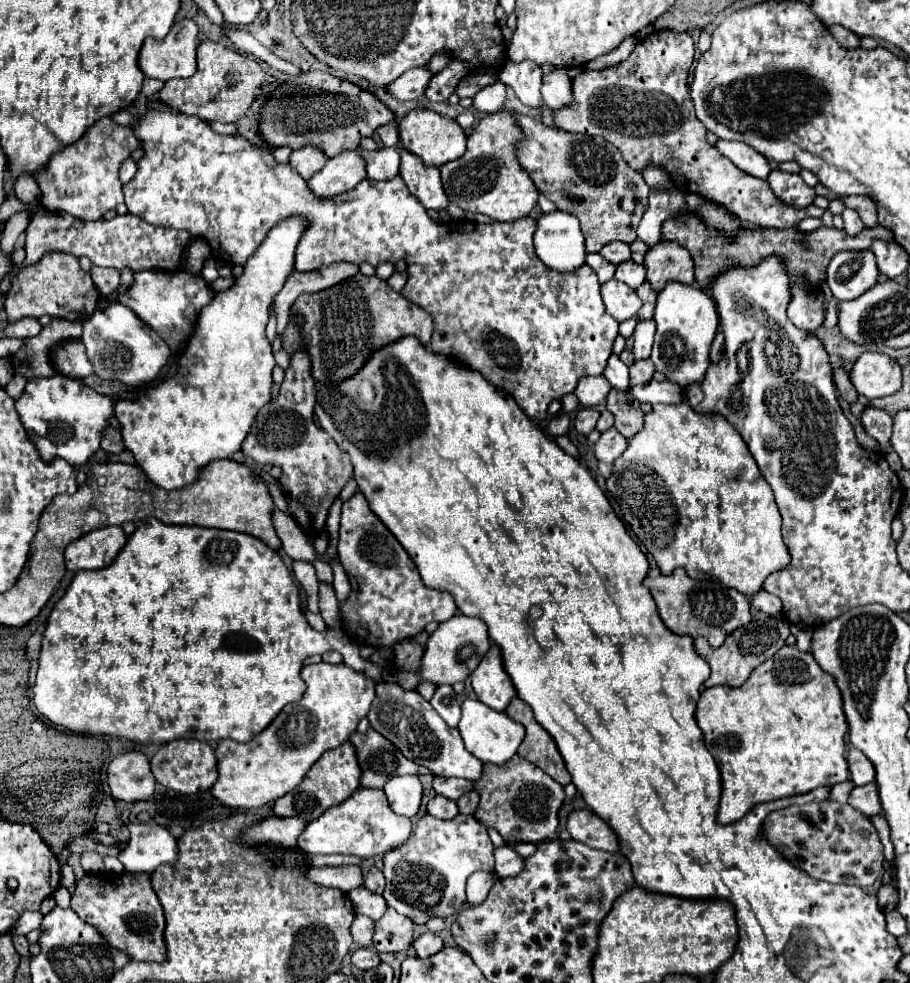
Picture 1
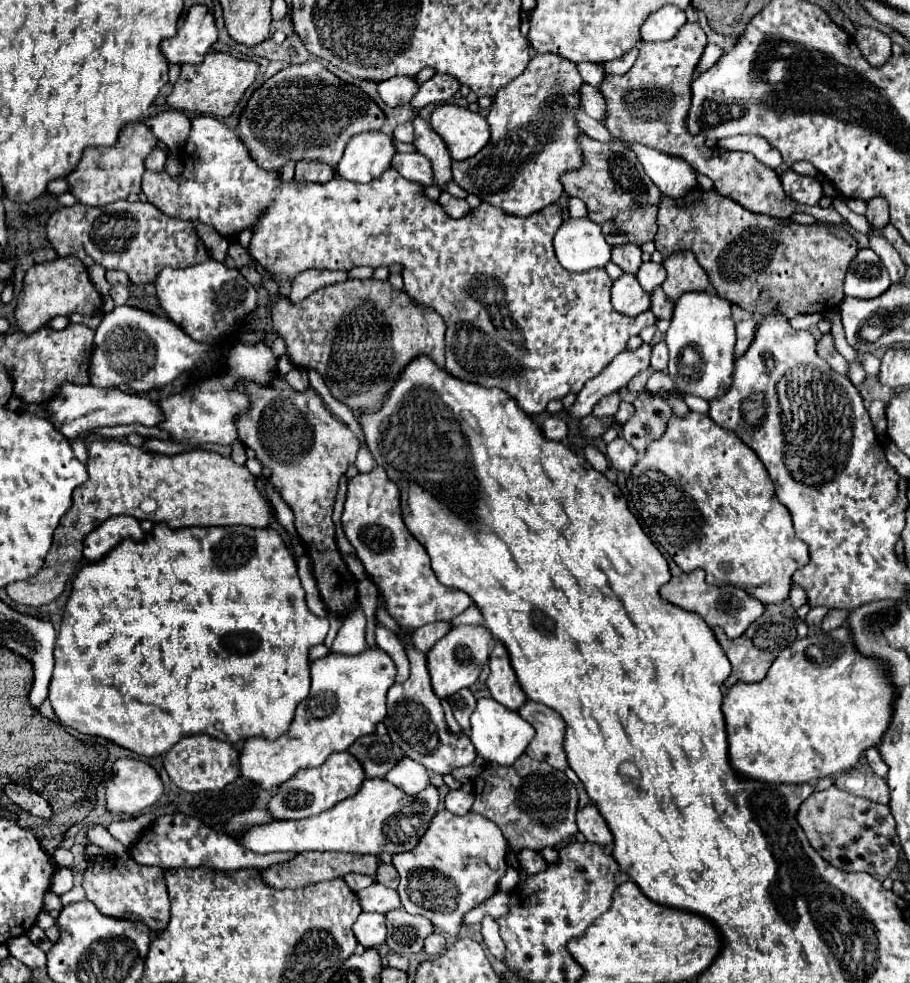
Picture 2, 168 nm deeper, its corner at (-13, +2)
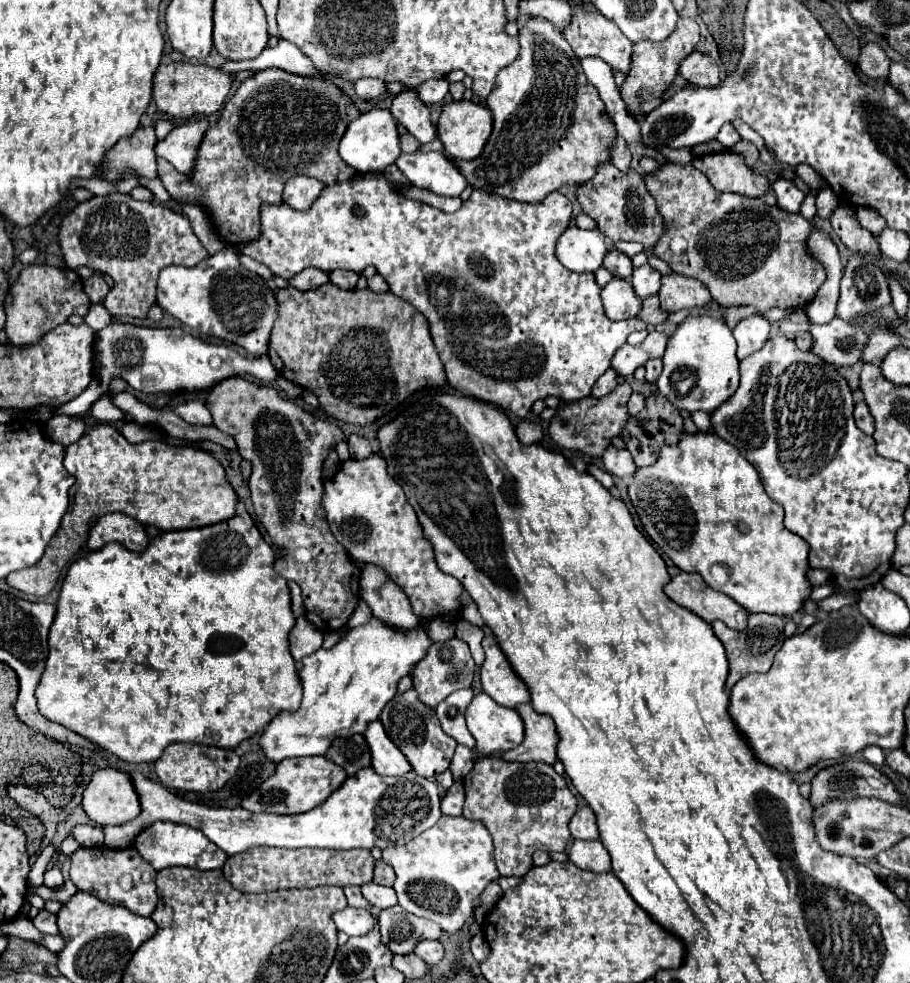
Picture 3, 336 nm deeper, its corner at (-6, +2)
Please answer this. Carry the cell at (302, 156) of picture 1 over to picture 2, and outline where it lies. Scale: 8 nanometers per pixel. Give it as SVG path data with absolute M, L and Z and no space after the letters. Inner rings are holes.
M298 162L296 172L294 172L294 182L318 182L324 184L334 178L334 170L328 164L320 162Z

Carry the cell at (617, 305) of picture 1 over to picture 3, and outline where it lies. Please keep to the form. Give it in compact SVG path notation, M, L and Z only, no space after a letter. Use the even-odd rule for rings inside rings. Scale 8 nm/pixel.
M611 278L605 284L601 298L605 314L611 320L627 320L637 316L637 312L641 310L641 298L633 294L631 282L623 278Z

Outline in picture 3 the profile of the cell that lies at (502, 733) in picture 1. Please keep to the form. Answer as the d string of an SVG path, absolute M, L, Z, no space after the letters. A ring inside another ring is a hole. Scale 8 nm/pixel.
M485 692L477 694L465 712L467 728L475 738L477 756L507 752L523 740L523 722L517 710L503 708Z

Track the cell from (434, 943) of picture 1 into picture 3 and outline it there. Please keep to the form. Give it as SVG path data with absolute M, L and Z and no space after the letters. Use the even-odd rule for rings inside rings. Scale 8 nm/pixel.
M421 940L415 946L415 954L425 960L427 964L435 964L443 958L443 946L437 940Z

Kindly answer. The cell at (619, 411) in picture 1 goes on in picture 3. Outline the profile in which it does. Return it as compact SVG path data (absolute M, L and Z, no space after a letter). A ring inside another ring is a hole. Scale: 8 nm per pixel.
M651 394L645 398L645 408L641 410L641 414L631 416L627 420L627 424L621 430L621 440L625 442L625 448L631 452L635 464L641 466L649 466L657 460L657 450L661 448L661 444L673 444L677 442L679 434L683 432L683 422L681 422L681 414L679 410L661 394Z

